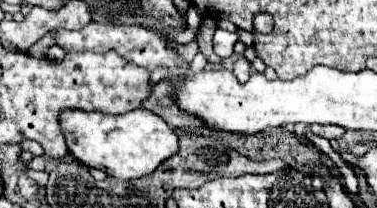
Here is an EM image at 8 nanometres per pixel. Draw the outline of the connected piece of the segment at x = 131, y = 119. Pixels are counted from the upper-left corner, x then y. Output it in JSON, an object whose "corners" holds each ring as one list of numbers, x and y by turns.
{"corners":[[70,109,60,115,60,125,66,135,68,151,78,161,82,161,86,167,102,169,106,175,114,175,118,179,150,175,162,161,178,153,178,137,174,129,148,109,132,109,122,115]]}

